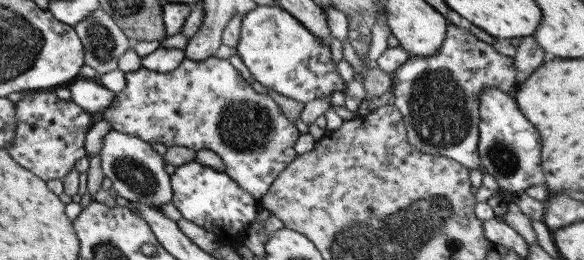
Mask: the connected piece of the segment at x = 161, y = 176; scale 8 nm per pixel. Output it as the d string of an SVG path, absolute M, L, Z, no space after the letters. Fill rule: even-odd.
M110 128L103 137L98 156L102 173L111 181L116 196L124 197L128 202L137 201L154 207L171 203L172 188L169 175L164 170L165 163L149 143Z

